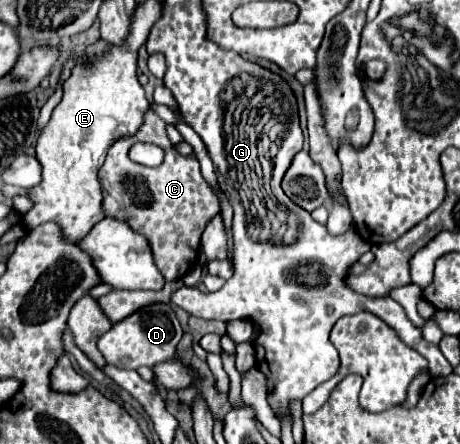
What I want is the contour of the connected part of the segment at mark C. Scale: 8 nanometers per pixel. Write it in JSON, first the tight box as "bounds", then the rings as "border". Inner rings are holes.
{"bounds":[99,110,219,280],"border":[[[149,110],[145,124],[137,134],[123,136],[109,148],[99,180],[105,194],[105,216],[127,220],[135,232],[141,232],[149,240],[155,264],[163,272],[165,280],[179,280],[193,268],[201,244],[201,234],[213,214],[219,212],[219,200],[201,176],[197,158],[181,156],[175,146],[169,144],[165,126],[165,120]],[[135,142],[161,146],[165,150],[163,164],[157,168],[147,168],[131,162],[127,152]]]}

